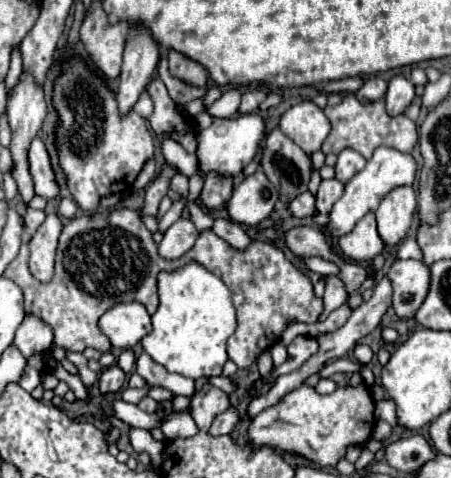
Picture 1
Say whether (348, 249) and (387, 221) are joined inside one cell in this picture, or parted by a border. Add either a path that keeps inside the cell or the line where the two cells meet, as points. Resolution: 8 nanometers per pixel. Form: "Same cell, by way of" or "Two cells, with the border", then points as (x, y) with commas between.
Two cells, with the border (374, 213), (377, 222), (378, 234), (380, 235), (380, 238), (382, 239), (382, 242), (384, 242), (385, 247), (387, 249)

